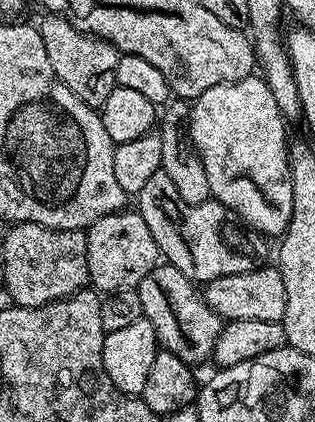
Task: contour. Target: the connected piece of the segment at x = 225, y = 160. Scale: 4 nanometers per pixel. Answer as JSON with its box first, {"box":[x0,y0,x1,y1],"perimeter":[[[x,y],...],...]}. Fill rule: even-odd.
{"box":[188,77,294,235],"perimeter":[[[263,77],[214,84],[214,88],[199,94],[191,107],[188,134],[206,168],[212,198],[258,233],[283,235],[294,204],[292,165],[288,163],[290,137],[284,127],[286,120]]]}

